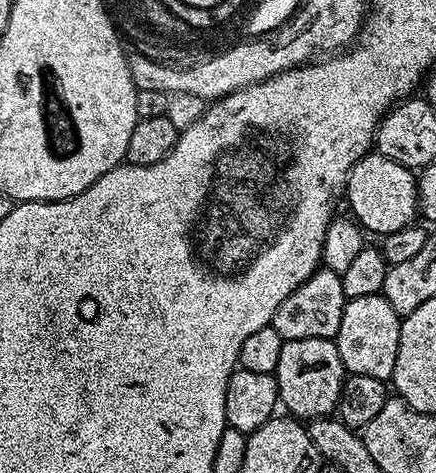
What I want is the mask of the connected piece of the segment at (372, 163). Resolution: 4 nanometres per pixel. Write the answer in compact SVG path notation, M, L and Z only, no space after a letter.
M377 150L367 152L352 166L346 179L344 200L350 203L349 215L367 233L375 232L378 238L411 227L420 216L415 173L400 166L400 162L392 162L392 158L384 158Z

